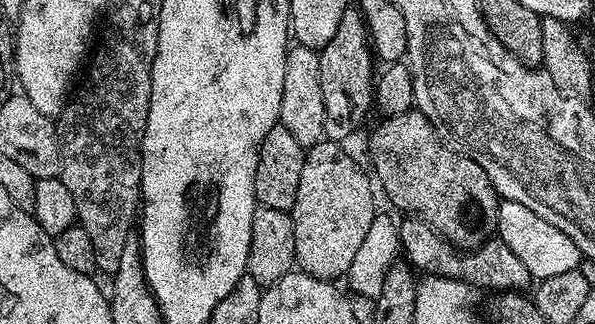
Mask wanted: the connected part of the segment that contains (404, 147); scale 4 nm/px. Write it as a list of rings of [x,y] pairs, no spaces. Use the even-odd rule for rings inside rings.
[[[417,108],[400,114],[380,117],[380,122],[371,130],[367,146],[371,149],[371,162],[375,165],[374,177],[383,181],[387,198],[399,210],[418,216],[442,238],[461,250],[473,250],[496,233],[499,225],[500,197],[496,194],[487,173],[467,154],[461,154],[437,133],[431,121]]]

